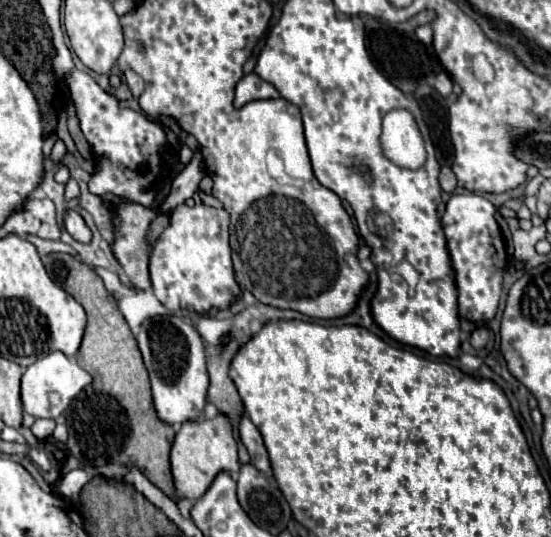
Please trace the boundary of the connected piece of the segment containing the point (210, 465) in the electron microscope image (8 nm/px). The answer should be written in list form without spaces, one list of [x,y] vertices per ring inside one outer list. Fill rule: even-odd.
[[[217,415],[215,419],[203,421],[187,421],[181,425],[179,433],[175,435],[173,449],[171,449],[171,471],[175,479],[177,493],[187,499],[199,499],[211,487],[217,473],[237,473],[239,459],[237,459],[237,441],[233,439],[231,425],[227,417]]]

